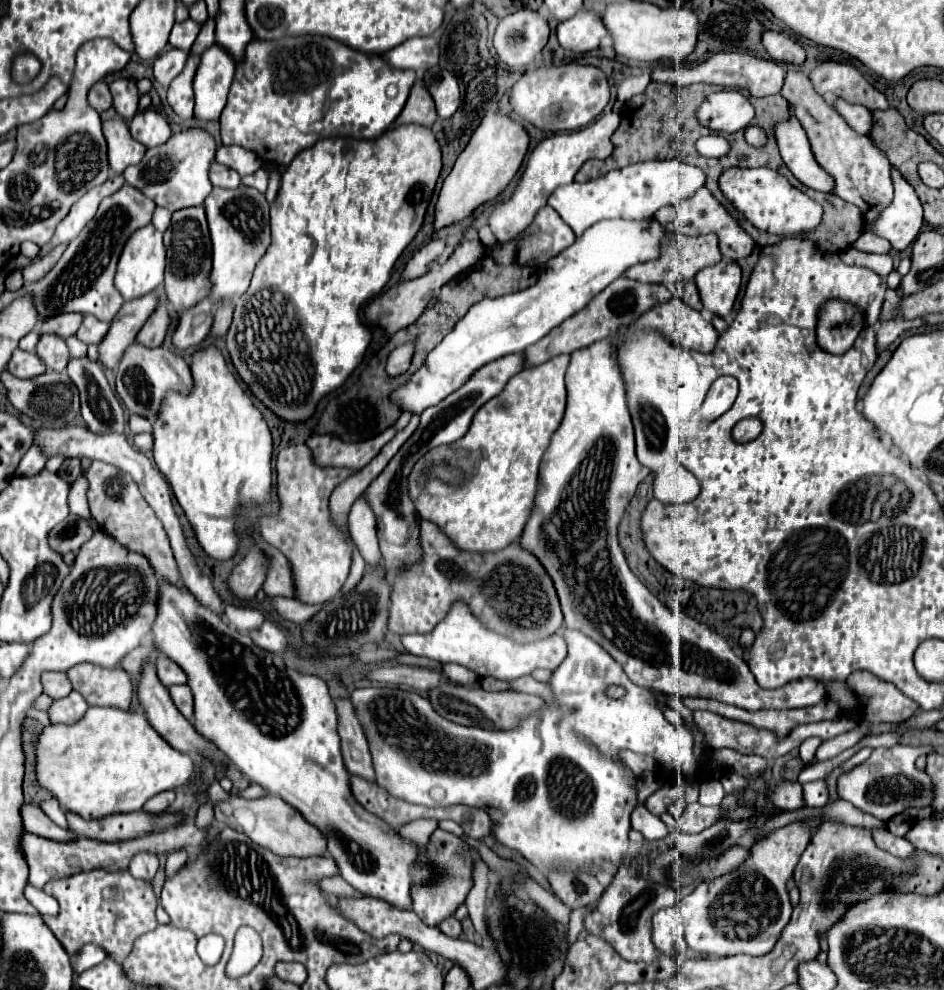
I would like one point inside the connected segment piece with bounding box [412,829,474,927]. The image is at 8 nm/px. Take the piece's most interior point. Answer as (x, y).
(434, 902)

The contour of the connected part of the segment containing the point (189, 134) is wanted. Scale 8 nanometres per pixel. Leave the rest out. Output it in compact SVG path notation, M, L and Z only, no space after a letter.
M190 127L180 133L174 133L160 147L146 149L144 159L138 165L126 167L124 179L128 185L140 189L146 197L150 197L156 205L166 207L170 211L196 207L202 205L212 191L208 169L210 163L214 161L214 153L216 153L214 137L200 127Z

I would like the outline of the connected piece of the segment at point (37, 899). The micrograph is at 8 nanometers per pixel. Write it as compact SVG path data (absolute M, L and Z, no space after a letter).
M26 885L24 895L38 909L40 915L58 915L58 901L52 895L46 895L44 891L34 889L32 885Z

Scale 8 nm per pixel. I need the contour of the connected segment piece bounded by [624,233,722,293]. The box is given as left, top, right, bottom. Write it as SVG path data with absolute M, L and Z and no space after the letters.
M676 235L674 243L664 251L664 255L656 261L646 261L646 263L638 263L634 267L630 267L624 275L642 283L662 283L666 285L672 293L676 293L676 283L678 281L690 281L694 279L694 275L708 267L722 261L722 253L718 249L718 239L714 235L698 235L698 237L686 237L686 235Z

